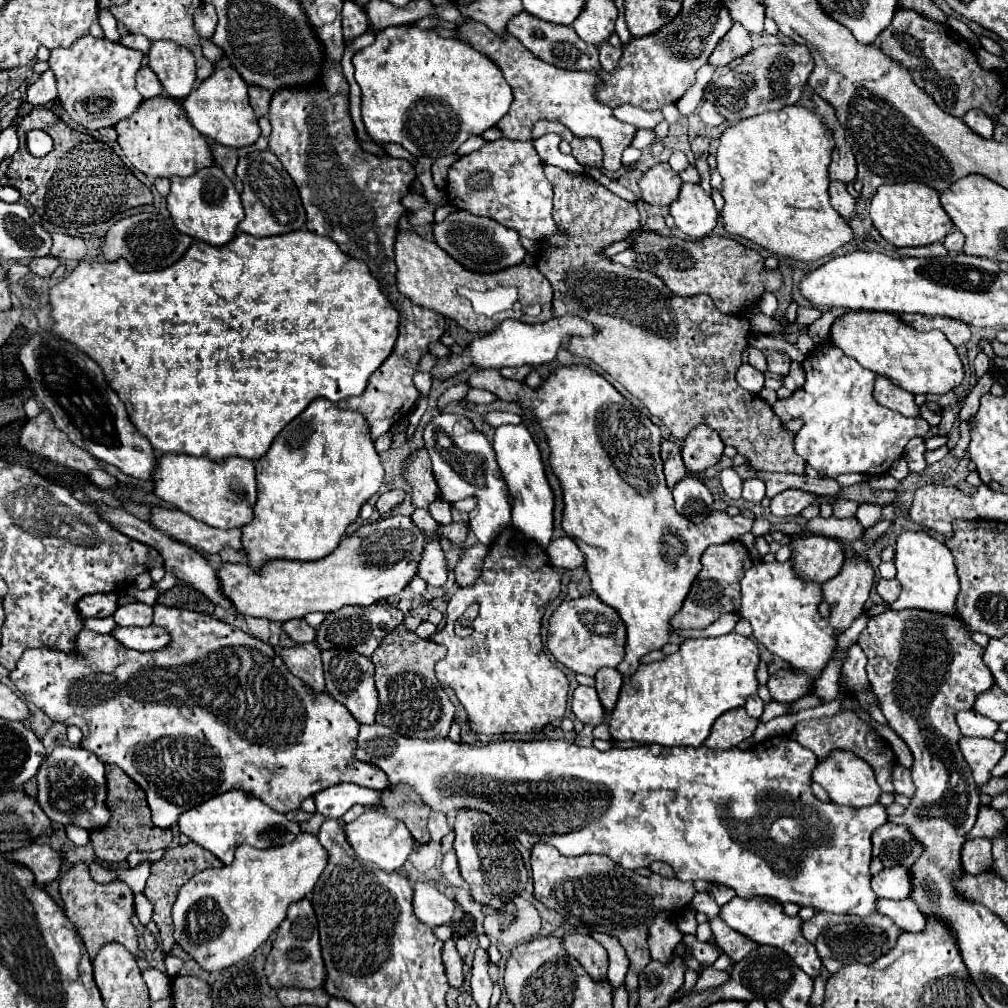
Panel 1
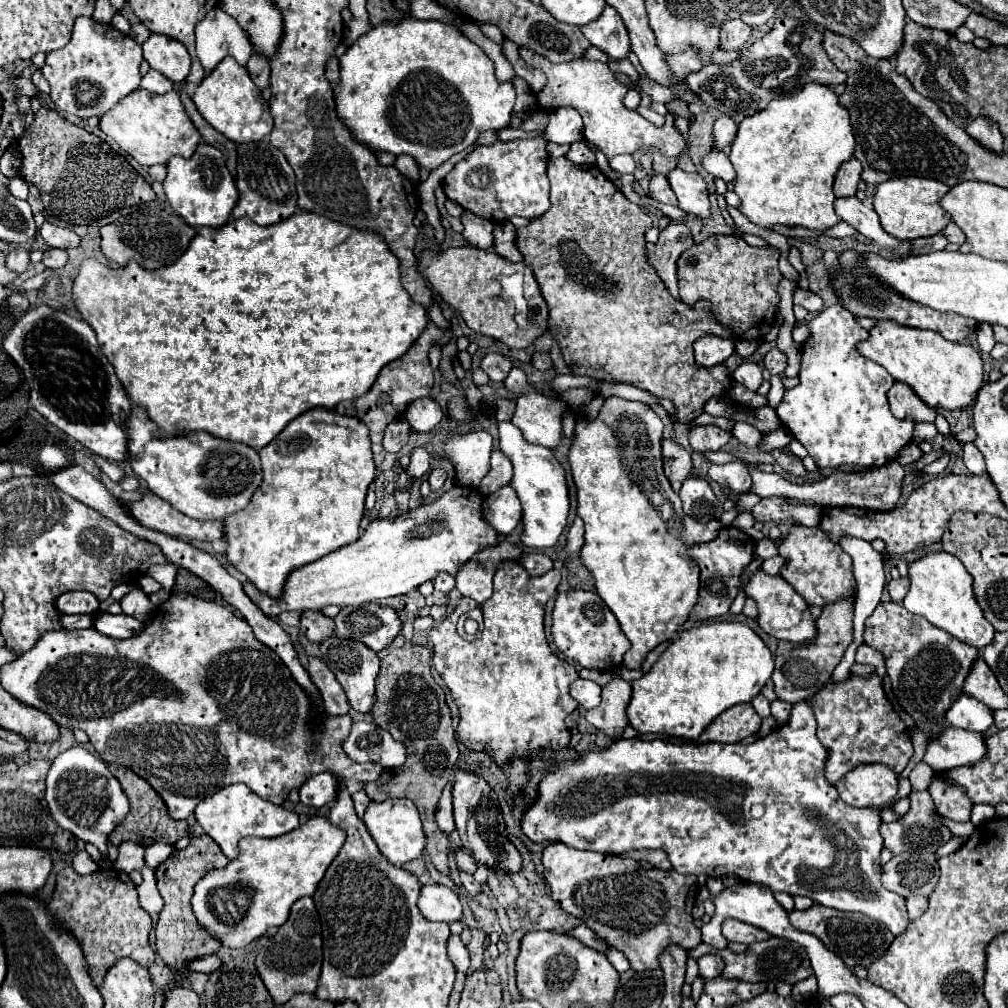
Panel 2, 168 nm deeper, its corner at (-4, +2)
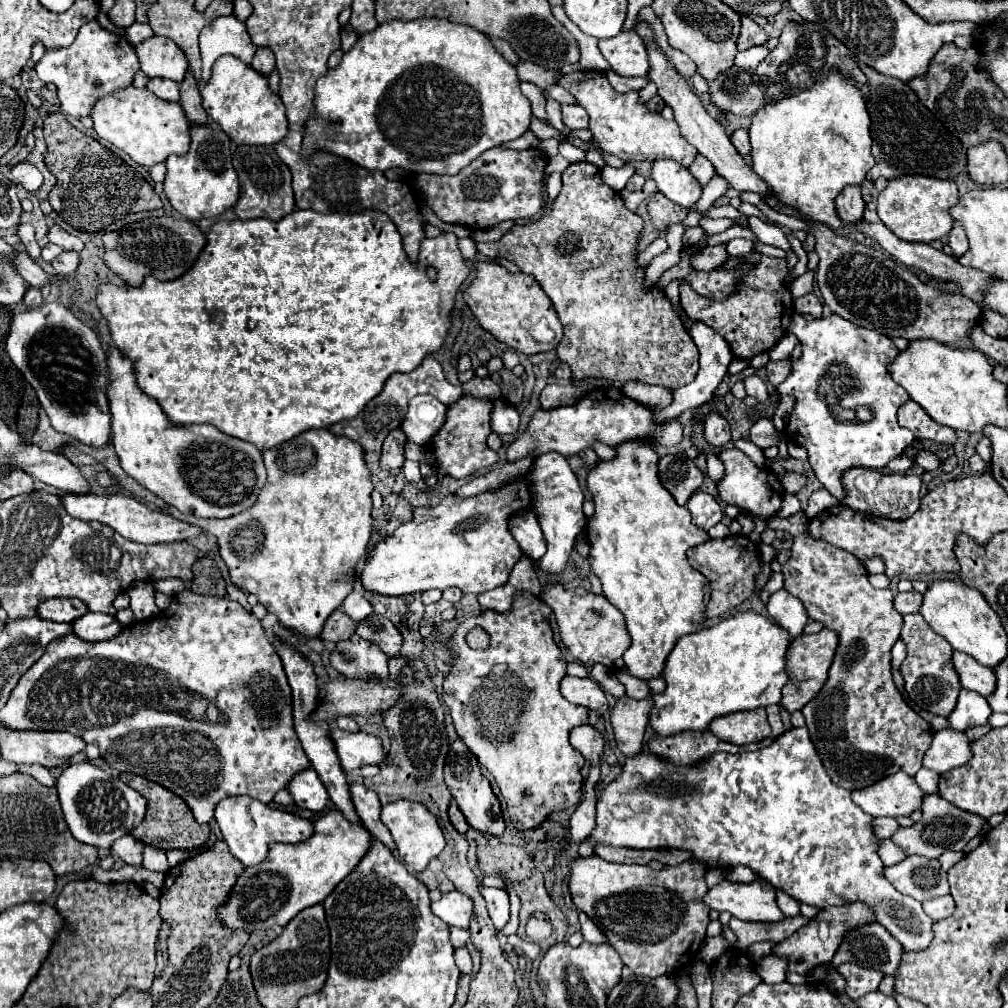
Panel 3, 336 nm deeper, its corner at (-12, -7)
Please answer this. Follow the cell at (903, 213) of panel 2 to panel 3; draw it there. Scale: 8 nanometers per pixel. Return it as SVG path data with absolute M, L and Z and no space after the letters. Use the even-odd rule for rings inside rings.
M905 174L897 176L897 180L889 180L887 188L877 198L877 214L881 222L901 240L907 242L931 242L941 240L949 234L953 226L953 218L949 208L959 202L957 186L953 180L941 180L931 176Z

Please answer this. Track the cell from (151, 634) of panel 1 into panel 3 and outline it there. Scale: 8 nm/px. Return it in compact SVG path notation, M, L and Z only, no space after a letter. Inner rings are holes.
M87 612L79 616L77 620L71 622L73 634L79 636L81 640L87 642L97 642L97 640L107 640L109 636L117 634L117 628L121 622L117 622L115 616L109 614L99 614L99 612Z

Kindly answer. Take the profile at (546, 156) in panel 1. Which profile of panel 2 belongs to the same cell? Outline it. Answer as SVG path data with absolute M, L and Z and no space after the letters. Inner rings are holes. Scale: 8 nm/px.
M561 109L561 111L553 111L549 115L549 125L545 129L545 141L549 143L577 143L583 141L583 123L581 123L581 115L577 115L577 111L569 109Z

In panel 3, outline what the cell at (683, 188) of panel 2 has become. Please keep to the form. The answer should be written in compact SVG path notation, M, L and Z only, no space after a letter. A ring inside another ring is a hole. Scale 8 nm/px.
M655 160L651 164L651 178L663 196L685 208L695 206L701 196L699 182L685 166L679 166L675 160Z

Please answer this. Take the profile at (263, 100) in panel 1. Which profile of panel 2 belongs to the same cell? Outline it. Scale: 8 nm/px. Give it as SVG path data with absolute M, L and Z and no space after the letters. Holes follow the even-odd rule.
M251 55L251 59L247 61L247 71L255 83L255 87L259 91L267 89L269 87L269 77L271 77L271 67L269 67L269 61L267 59L261 59L259 55Z

